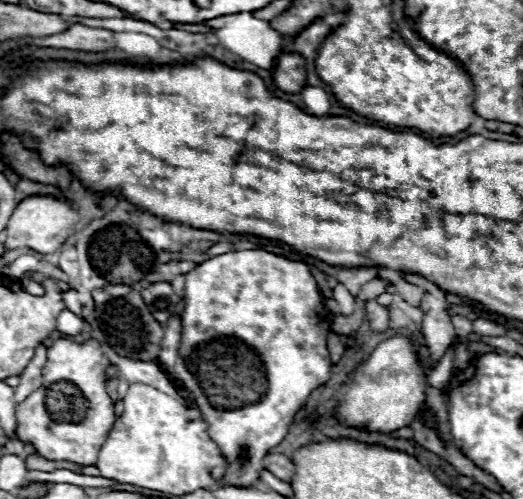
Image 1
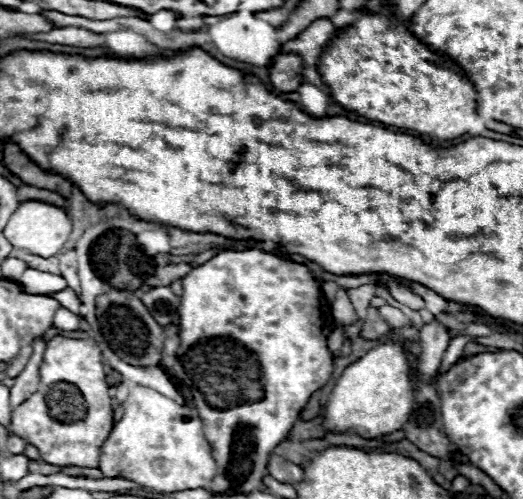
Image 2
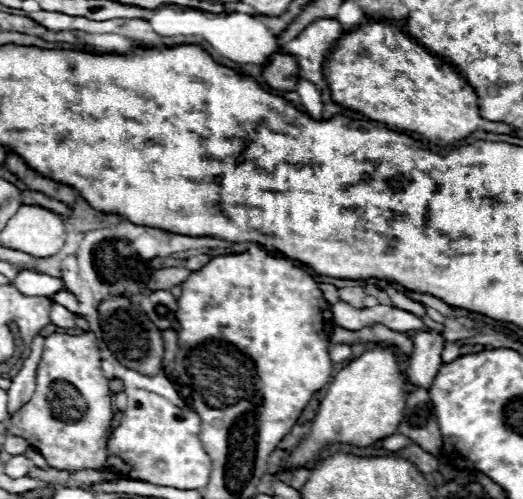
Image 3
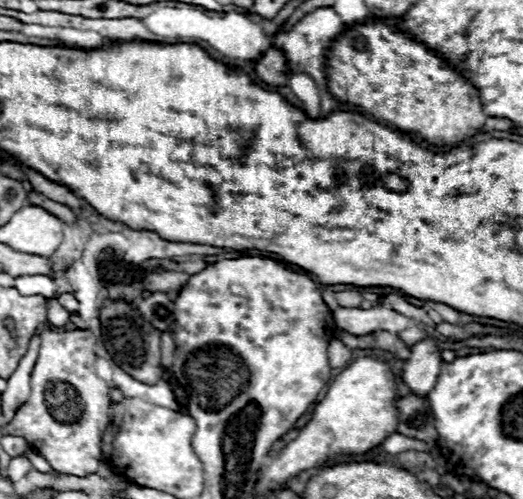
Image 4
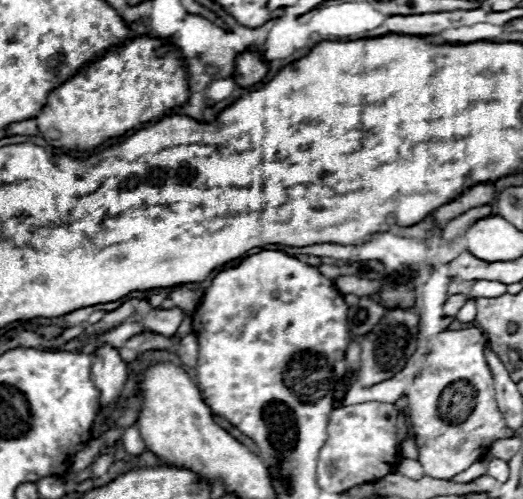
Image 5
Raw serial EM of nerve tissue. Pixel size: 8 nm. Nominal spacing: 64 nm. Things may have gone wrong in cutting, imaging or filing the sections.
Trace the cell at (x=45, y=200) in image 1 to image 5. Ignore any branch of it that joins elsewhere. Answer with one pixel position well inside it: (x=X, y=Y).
(x=493, y=239)

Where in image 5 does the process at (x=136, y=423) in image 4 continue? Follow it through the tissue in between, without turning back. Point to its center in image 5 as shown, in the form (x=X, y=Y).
(x=361, y=439)

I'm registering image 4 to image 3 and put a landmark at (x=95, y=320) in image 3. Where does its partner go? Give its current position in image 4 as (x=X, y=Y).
(x=94, y=319)

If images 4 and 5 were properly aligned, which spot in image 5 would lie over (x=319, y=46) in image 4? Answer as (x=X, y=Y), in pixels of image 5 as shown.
(x=198, y=54)

